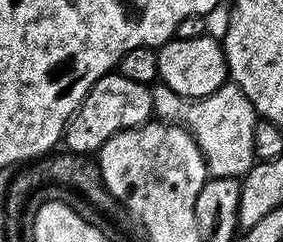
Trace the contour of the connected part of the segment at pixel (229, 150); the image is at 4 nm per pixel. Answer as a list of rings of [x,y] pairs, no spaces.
[[[162,82],[152,87],[152,113],[161,123],[179,123],[194,137],[204,155],[208,174],[214,179],[240,179],[252,167],[254,153],[254,125],[257,114],[252,103],[234,82],[226,82],[214,93],[201,99],[181,100],[174,89]]]

